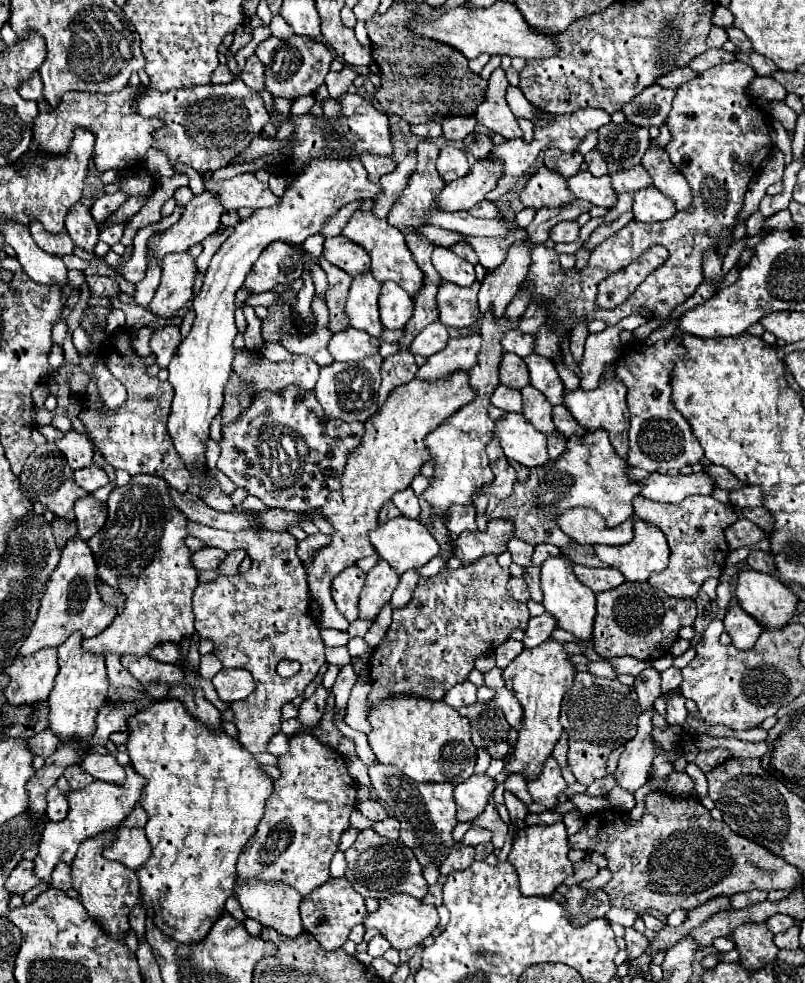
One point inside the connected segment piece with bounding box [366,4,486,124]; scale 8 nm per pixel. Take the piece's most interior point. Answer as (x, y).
(421, 78)

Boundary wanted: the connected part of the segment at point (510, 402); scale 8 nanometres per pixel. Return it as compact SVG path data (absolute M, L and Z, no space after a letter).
M498 386L496 392L492 394L492 404L502 408L504 412L522 412L522 400L520 400L520 390L508 388L508 386Z

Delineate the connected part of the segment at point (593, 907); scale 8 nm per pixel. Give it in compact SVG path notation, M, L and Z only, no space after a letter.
M558 886L558 894L564 896L568 912L570 912L570 924L574 928L580 928L588 924L594 918L602 918L608 908L610 900L602 890L584 890L580 886Z

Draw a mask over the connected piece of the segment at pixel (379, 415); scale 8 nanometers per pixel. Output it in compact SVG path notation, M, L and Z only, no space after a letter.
M452 372L446 378L438 378L438 380L414 378L408 384L400 384L398 388L394 388L392 394L388 396L386 404L380 408L380 412L376 412L376 416L372 416L372 420L366 422L366 432L362 436L360 446L356 446L348 456L344 476L342 476L342 488L338 492L332 492L328 504L322 506L322 510L320 510L336 530L332 534L332 544L314 554L314 562L312 562L310 570L308 570L310 592L322 604L322 620L320 620L320 624L324 628L334 628L334 630L342 630L342 632L348 628L346 618L336 610L334 600L330 596L332 578L338 572L342 572L344 568L348 568L348 560L360 560L360 558L372 556L376 552L372 548L370 540L368 540L368 532L372 532L372 528L376 528L380 508L386 502L390 502L390 498L396 492L406 490L410 486L412 478L418 474L420 466L428 462L428 448L424 448L424 436L428 436L428 432L432 432L432 430L436 430L448 416L452 416L452 412L458 412L460 406L470 404L474 394L476 392L472 392L472 386L468 384L468 372Z

